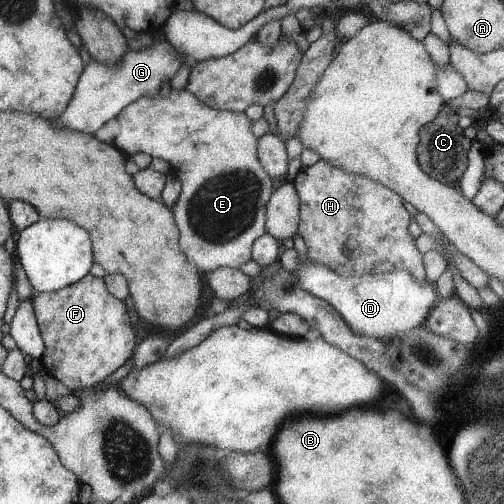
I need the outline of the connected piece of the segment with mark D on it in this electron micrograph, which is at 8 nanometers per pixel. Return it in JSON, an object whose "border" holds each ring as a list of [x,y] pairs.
{"border":[[[301,234],[293,236],[292,239],[293,248],[298,252],[298,268],[291,272],[293,286],[298,286],[329,302],[348,323],[354,334],[382,340],[408,332],[427,322],[429,312],[436,302],[436,290],[430,281],[420,282],[406,270],[344,278],[326,268],[324,264],[308,260],[308,247]]]}

